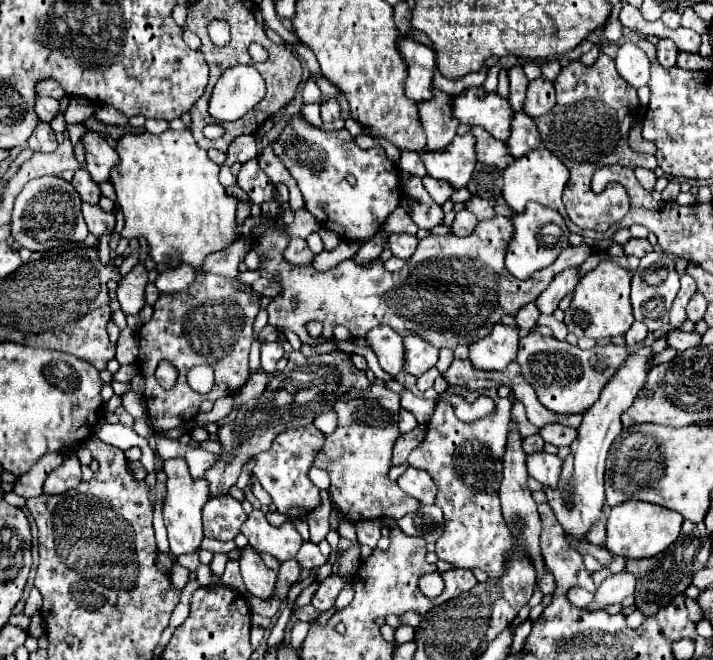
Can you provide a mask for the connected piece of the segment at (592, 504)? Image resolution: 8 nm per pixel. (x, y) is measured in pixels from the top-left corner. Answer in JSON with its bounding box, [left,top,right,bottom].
[544,347,654,543]

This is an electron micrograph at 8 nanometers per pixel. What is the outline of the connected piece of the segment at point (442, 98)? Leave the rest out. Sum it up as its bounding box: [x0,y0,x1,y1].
[418,91,458,151]

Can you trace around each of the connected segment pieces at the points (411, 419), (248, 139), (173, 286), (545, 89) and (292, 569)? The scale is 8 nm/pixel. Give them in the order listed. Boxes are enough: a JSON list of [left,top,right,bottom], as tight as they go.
[[400,409,418,433],[226,135,258,165],[156,265,196,293],[524,77,556,119],[272,559,300,601]]

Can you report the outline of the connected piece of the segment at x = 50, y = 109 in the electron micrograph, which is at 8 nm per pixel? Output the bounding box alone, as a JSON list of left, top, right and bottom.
[34,97,60,123]

